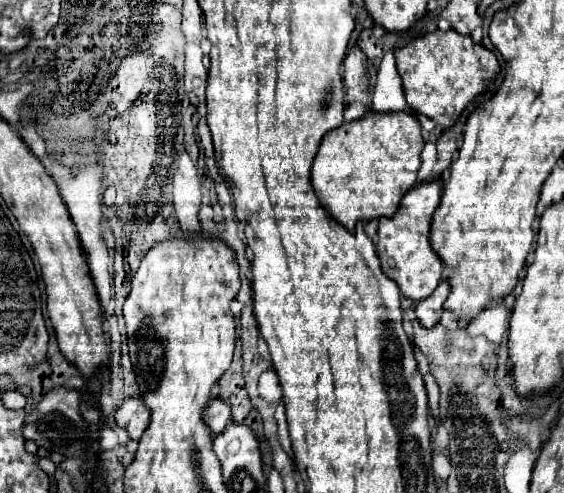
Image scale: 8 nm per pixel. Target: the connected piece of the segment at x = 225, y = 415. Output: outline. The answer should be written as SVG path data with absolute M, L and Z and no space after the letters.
M213 398L205 408L203 408L203 422L211 432L221 432L227 422L231 420L231 408L227 402Z

